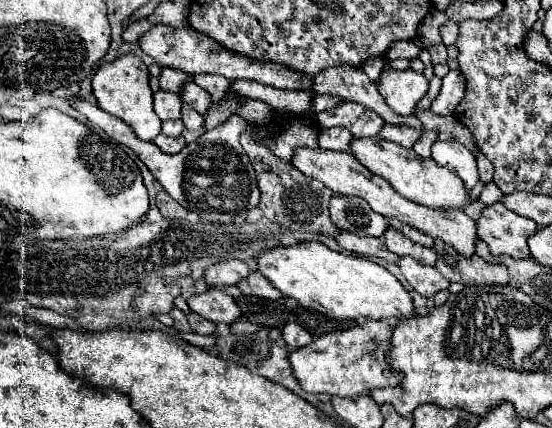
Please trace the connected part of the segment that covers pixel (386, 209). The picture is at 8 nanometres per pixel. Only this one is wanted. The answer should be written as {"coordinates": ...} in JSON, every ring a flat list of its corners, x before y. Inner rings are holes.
{"coordinates":[[296,149,292,165,296,169,300,169,302,173,322,181,334,193,354,195,354,197,364,199,376,213,384,215,386,219,400,219,434,239,442,239,444,243,452,245,458,253,462,253,466,257,470,257,474,253,476,221,472,221,466,213,462,213,458,209,444,213,440,209,428,209,428,207,416,205,414,201,408,201,406,197,400,197,400,193,396,193,396,189,392,189,392,185,388,181,384,181,382,177,376,177,374,173,368,173,368,169,364,169,364,165,360,165,356,161,356,157,352,157,350,153,328,151,328,149]]}

